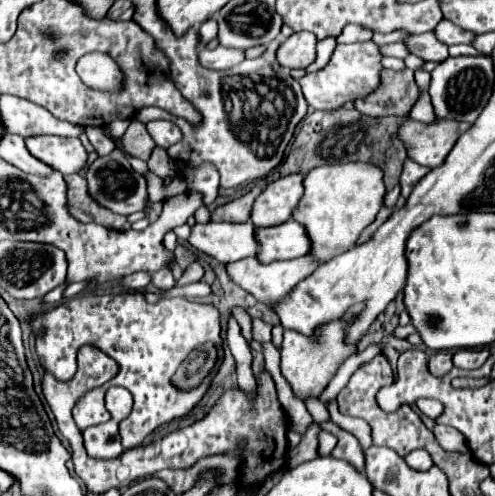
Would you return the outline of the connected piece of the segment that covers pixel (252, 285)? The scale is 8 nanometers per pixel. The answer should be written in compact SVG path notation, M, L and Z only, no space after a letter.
M304 255L292 261L274 261L274 263L260 263L256 257L246 257L234 263L228 263L228 275L232 277L234 283L238 283L242 289L246 289L250 295L254 295L260 303L264 303L266 307L274 307L276 303L280 303L280 299L284 299L296 285L298 281L302 281L304 277L308 277L310 273L316 271L316 267L320 265L320 261L316 261L316 257L312 255Z

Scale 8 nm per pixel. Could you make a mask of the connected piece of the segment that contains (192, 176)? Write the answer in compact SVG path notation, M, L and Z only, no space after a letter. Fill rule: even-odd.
M200 165L194 171L178 173L178 177L186 179L192 191L202 195L202 205L212 205L218 197L218 171L210 165Z

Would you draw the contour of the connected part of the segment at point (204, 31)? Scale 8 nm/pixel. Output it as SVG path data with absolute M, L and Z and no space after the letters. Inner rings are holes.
M210 17L208 21L204 21L204 25L200 25L198 33L200 33L202 45L206 45L206 43L208 43L210 39L214 39L214 37L216 37L216 33L218 33L218 25L216 25L216 21Z

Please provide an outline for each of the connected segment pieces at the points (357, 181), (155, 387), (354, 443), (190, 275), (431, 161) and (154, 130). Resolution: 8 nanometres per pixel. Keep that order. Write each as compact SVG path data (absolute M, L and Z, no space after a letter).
M336 163L312 169L304 179L304 197L294 211L294 219L302 223L312 241L312 253L322 263L348 251L360 233L376 219L386 193L382 169L372 163Z
M134 291L124 295L80 295L68 299L50 311L32 315L30 327L36 335L36 355L42 369L58 381L70 381L74 377L76 351L82 345L102 349L120 365L120 371L112 381L90 389L76 401L72 415L80 431L108 421L110 413L104 407L104 393L112 385L126 387L134 397L134 407L120 423L120 437L122 445L132 449L138 447L156 427L184 417L200 403L208 389L208 381L192 391L178 391L170 383L170 377L190 357L190 353L200 349L206 341L214 341L218 347L222 345L220 319L222 315L218 307L210 303L196 303L184 297L162 297L156 303L148 303L144 293Z
M322 421L322 423L318 423L318 427L320 429L324 429L324 431L328 431L328 433L334 433L336 437L338 437L338 451L332 451L332 455L336 457L336 459L344 459L344 461L348 461L348 463L352 463L356 469L364 469L364 453L362 453L362 447L360 447L360 443L358 443L358 439L352 435L352 433L348 433L348 431L344 431L342 427L338 427L334 421Z
M194 261L192 265L188 265L188 267L186 267L184 275L182 275L182 277L176 281L176 285L178 285L178 287L182 287L182 285L188 285L188 283L200 281L200 279L202 279L202 275L204 275L204 269L202 269L202 265Z
M406 119L400 127L398 137L404 141L408 157L424 167L438 167L444 163L446 155L454 147L456 139L468 129L468 123L442 121L434 125L424 125L414 119Z
M150 121L150 123L146 123L146 129L148 129L150 137L154 139L154 143L162 149L168 149L170 145L174 145L182 139L182 131L170 121Z

